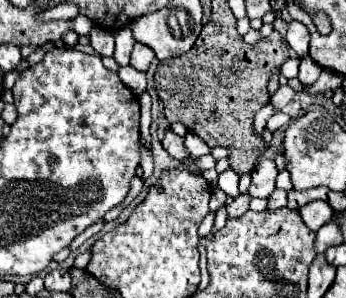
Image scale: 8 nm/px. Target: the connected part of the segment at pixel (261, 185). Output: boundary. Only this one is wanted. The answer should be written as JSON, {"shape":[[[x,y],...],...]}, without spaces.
{"shape":[[[263,158],[255,170],[251,172],[251,186],[249,186],[249,194],[255,198],[269,198],[269,194],[275,190],[275,180],[277,180],[277,166],[275,160],[271,158]]]}

